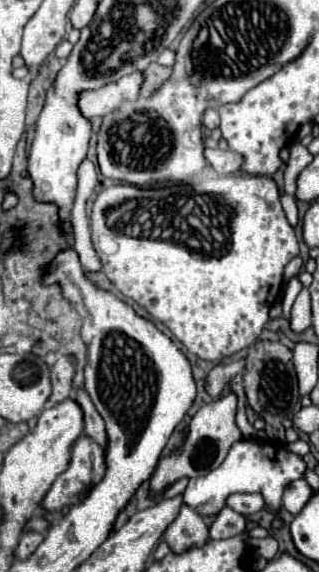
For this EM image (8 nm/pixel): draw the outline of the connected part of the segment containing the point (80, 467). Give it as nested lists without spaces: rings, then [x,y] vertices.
[[[81,435],[73,445],[73,457],[69,469],[61,473],[47,495],[41,501],[41,507],[47,511],[57,511],[65,505],[75,505],[83,501],[93,487],[93,455],[103,459],[103,451],[99,451],[97,443],[85,435]]]

